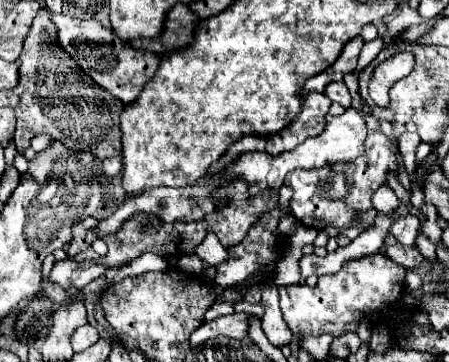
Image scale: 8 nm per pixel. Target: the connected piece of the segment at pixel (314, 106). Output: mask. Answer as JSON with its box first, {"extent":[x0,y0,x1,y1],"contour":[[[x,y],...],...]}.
{"extent":[281,92,331,144],"contour":[[[309,92],[299,116],[293,120],[293,124],[289,128],[285,128],[281,132],[295,134],[299,144],[305,142],[305,138],[309,138],[309,136],[317,136],[325,128],[325,116],[329,112],[329,106],[331,106],[331,100],[325,94]]]}

